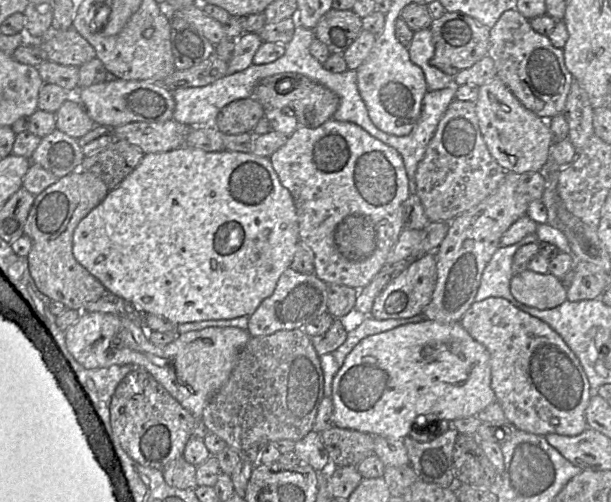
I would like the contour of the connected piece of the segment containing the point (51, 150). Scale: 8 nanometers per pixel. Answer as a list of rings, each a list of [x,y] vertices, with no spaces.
[[[56,129],[41,138],[40,144],[29,159],[31,163],[62,178],[77,171],[81,167],[84,157],[78,139]]]

